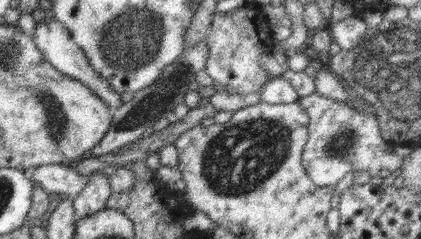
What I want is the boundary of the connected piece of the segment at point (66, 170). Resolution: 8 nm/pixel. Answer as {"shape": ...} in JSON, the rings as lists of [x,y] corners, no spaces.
{"shape":[[[42,164],[24,171],[30,182],[40,186],[46,194],[66,194],[76,197],[86,189],[92,177],[78,174],[74,166],[62,164]]]}

